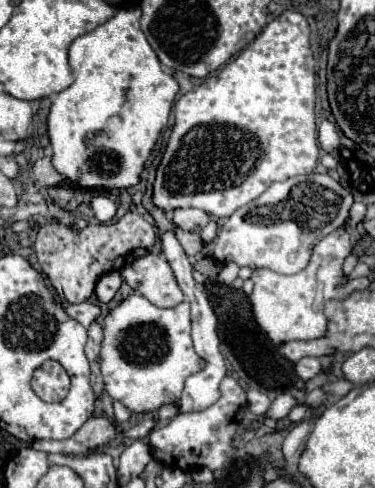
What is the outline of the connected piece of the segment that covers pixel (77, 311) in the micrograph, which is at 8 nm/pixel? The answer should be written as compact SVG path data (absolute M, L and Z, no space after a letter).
M79 302L79 304L69 304L65 308L65 312L75 318L77 322L81 322L85 328L99 316L99 306L97 304L91 304L91 302Z

